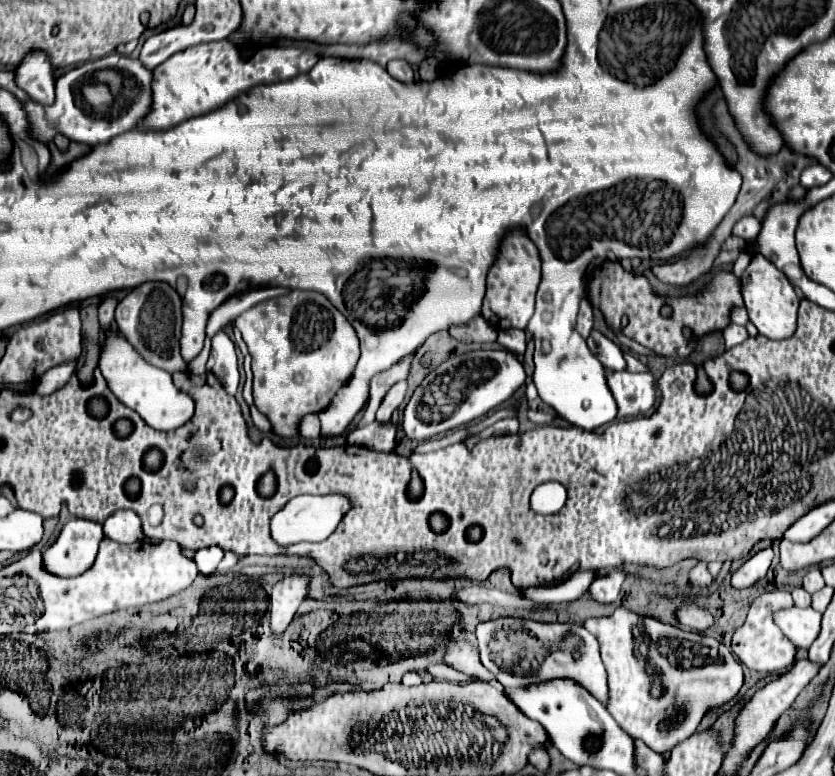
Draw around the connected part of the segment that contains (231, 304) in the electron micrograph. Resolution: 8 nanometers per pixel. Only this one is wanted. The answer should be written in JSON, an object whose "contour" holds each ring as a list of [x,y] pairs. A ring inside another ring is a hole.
{"contour":[[[267,287],[267,289],[257,289],[257,291],[245,291],[243,295],[237,295],[237,297],[231,297],[227,299],[219,309],[213,311],[213,315],[209,317],[209,323],[207,323],[207,337],[211,339],[217,331],[221,331],[223,327],[231,325],[243,311],[251,309],[253,305],[261,303],[261,301],[267,301],[267,299],[273,299],[273,297],[281,297],[281,295],[287,295],[289,291],[283,289],[283,287]]]}

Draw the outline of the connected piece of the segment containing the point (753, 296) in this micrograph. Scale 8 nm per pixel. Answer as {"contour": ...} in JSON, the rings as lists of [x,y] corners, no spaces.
{"contour":[[[753,251],[751,263],[741,277],[741,293],[743,293],[743,303],[747,307],[749,319],[761,335],[765,335],[767,339],[787,339],[795,333],[799,297],[791,287],[789,279],[759,251]]]}

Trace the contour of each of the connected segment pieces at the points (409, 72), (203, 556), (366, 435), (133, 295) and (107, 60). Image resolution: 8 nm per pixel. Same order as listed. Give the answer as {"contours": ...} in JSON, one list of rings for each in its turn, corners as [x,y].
{"contours":[[[[395,59],[387,65],[387,71],[393,79],[401,81],[401,83],[413,83],[415,81],[415,75],[413,75],[413,69],[407,61],[401,61],[401,59]]],[[[211,545],[211,547],[199,549],[195,553],[195,563],[197,563],[197,567],[199,567],[199,571],[203,575],[209,575],[209,573],[213,573],[217,569],[221,557],[223,557],[223,549],[217,547],[217,545]]],[[[375,421],[371,425],[365,425],[365,427],[351,431],[347,435],[347,443],[391,453],[391,451],[395,451],[395,445],[397,445],[397,427],[393,427],[391,423],[381,425]]],[[[143,283],[127,293],[115,309],[115,323],[123,337],[139,351],[147,363],[169,373],[187,371],[187,363],[179,355],[181,339],[181,297],[167,283]]],[[[111,53],[67,71],[57,79],[55,89],[57,99],[51,107],[43,107],[35,101],[23,105],[29,115],[31,137],[43,143],[53,141],[53,137],[61,133],[71,141],[95,147],[107,143],[115,135],[135,129],[139,119],[151,111],[151,69],[139,59],[121,53]]]]}

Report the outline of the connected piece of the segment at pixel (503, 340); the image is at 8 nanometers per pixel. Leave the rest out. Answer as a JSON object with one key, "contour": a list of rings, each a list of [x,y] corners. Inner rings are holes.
{"contour":[[[500,329],[498,332],[497,343],[515,354],[523,355],[525,353],[527,341],[523,330]]]}

